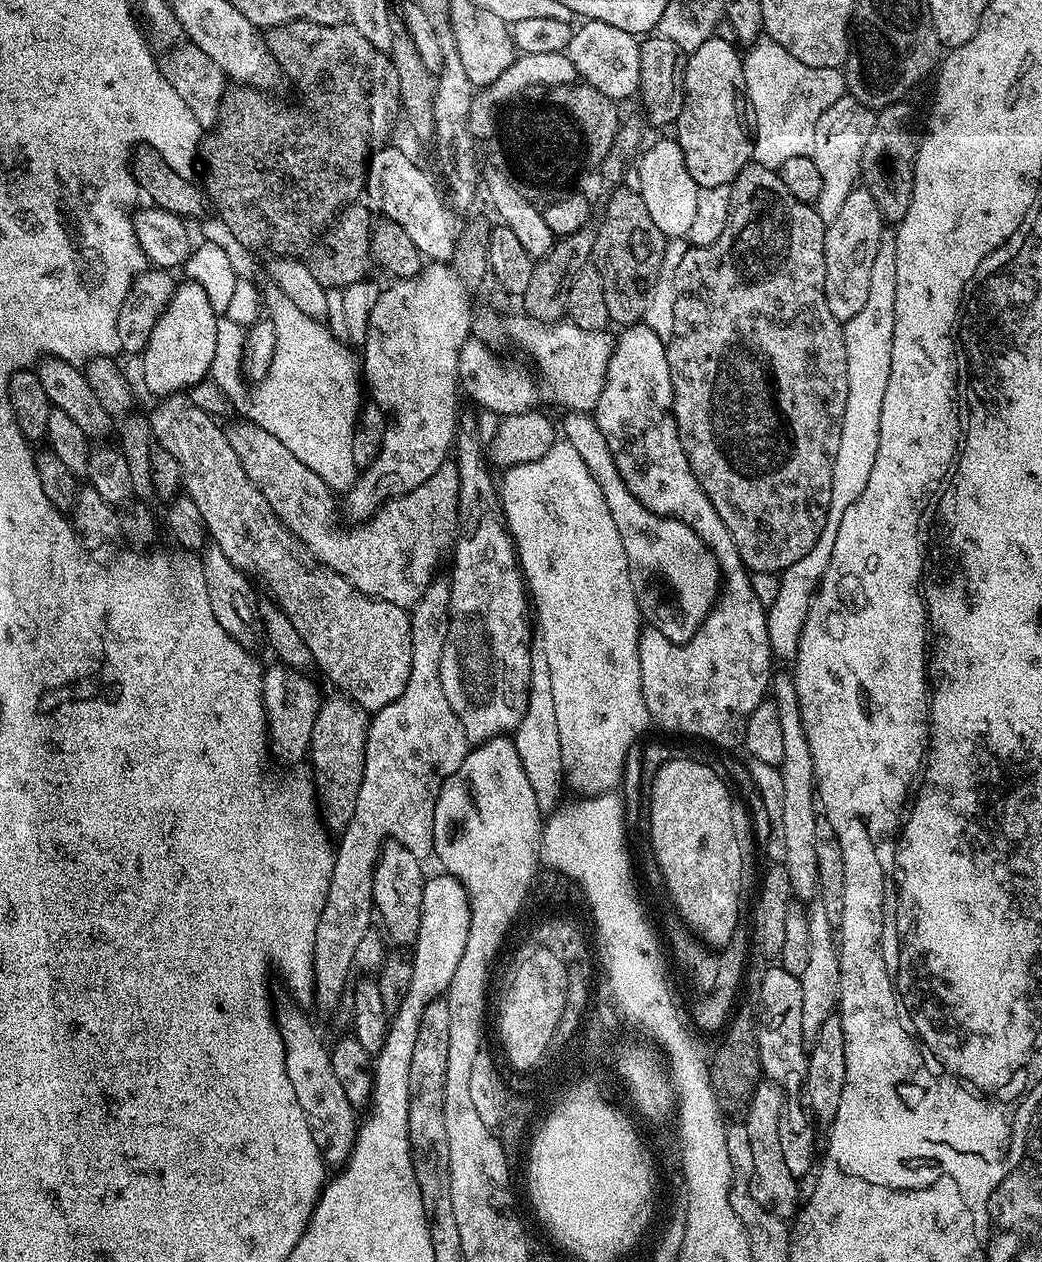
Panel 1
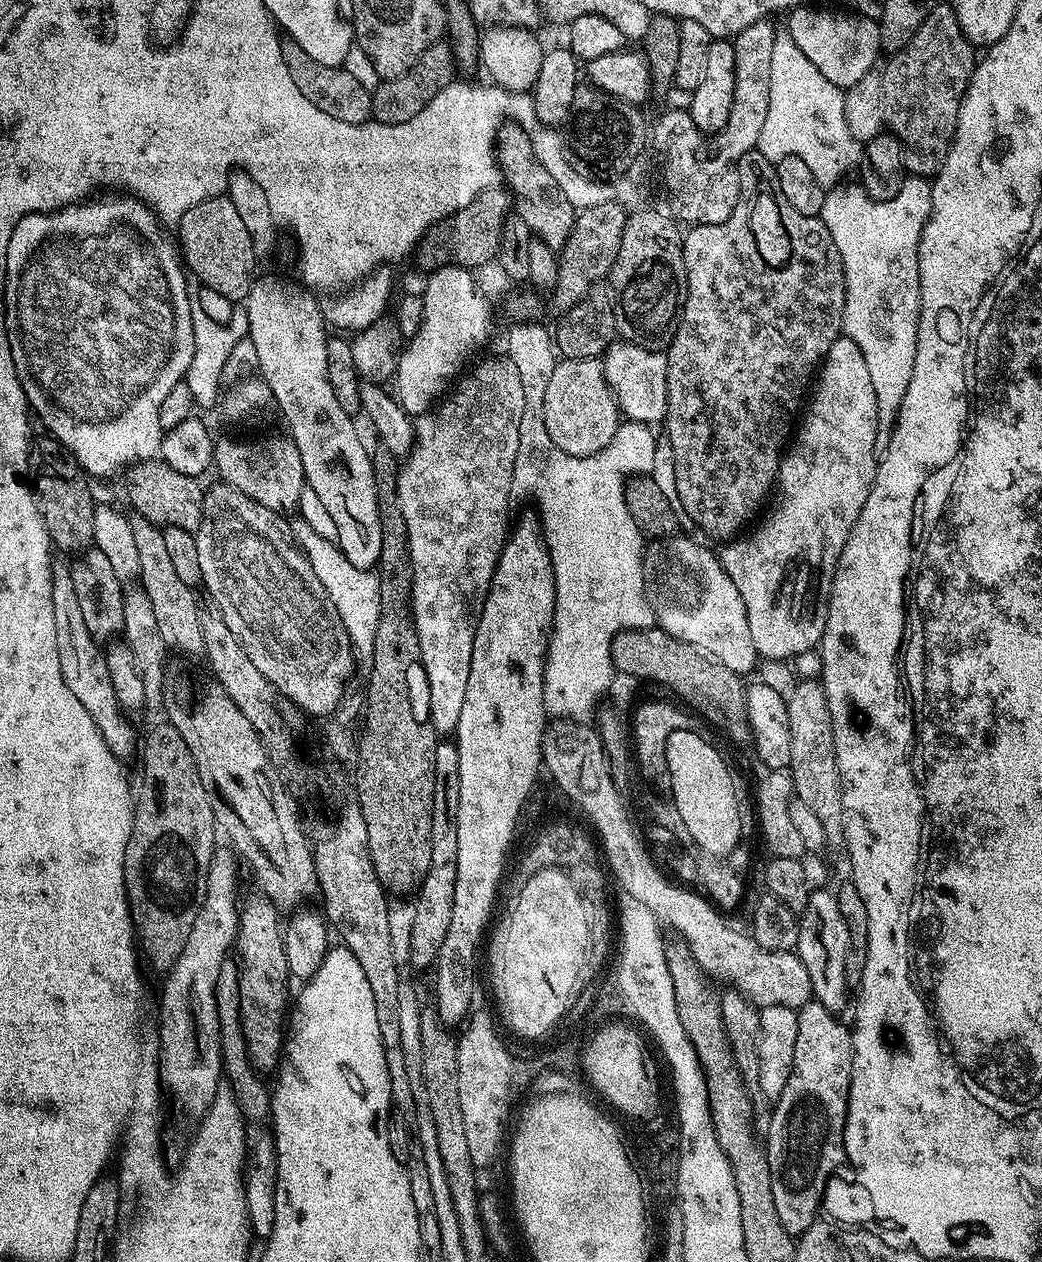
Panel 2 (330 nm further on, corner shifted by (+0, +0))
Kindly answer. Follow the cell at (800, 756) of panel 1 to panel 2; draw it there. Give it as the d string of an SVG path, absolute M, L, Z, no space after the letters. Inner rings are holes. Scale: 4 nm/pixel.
M674 534L651 543L645 553L646 586L651 608L656 614L655 621L674 638L704 649L708 655L730 666L730 670L747 674L755 666L756 660L758 661L758 653L754 638L750 638L750 622L746 622L746 608L742 606L742 596L720 564L715 551L712 553L706 545L680 535Z

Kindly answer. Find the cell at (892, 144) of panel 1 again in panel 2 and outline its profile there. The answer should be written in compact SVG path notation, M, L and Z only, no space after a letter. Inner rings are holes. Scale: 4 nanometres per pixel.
M940 2L924 19L922 26L897 52L887 57L888 65L882 68L882 110L887 131L900 140L904 147L905 173L925 178L935 177L948 153L950 137L956 126L960 99L968 89L968 80L978 63L977 49L962 34L958 18L951 3Z

